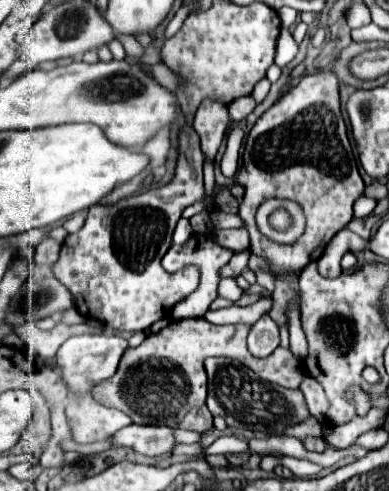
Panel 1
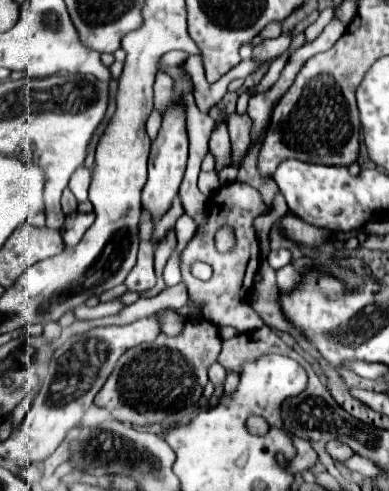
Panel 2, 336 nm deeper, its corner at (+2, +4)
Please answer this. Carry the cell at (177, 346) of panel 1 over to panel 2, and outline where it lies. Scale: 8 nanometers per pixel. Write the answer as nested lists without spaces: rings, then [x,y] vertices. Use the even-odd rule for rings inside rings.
[[[205,318],[187,320],[177,338],[163,334],[157,336],[153,344],[141,344],[125,352],[105,386],[95,396],[95,404],[105,406],[117,420],[129,420],[133,426],[163,422],[169,414],[193,406],[201,398],[209,380],[207,368],[217,360],[219,352],[219,328]]]

